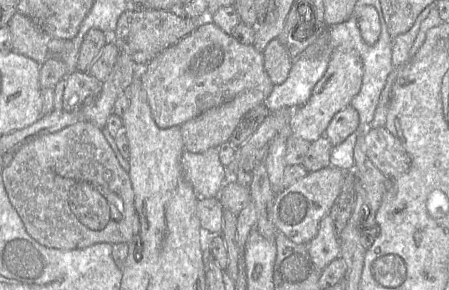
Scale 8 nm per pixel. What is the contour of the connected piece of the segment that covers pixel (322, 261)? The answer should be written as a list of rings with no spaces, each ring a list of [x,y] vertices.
[[[326,215],[320,221],[316,236],[306,246],[313,263],[320,271],[340,257],[340,242],[330,215]]]

